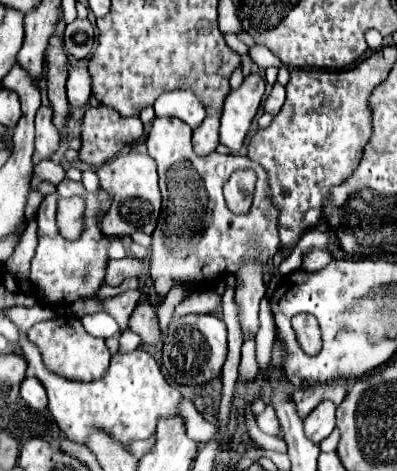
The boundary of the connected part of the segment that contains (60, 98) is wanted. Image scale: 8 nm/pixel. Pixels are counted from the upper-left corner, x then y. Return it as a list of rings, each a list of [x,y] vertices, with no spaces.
[[[59,20],[55,34],[49,42],[47,48],[47,92],[49,92],[49,102],[53,108],[53,124],[57,126],[57,130],[61,134],[65,134],[65,124],[69,118],[69,102],[67,102],[67,94],[65,94],[65,80],[67,80],[67,56],[63,46],[59,44],[59,34],[63,34],[65,30],[65,22]]]

